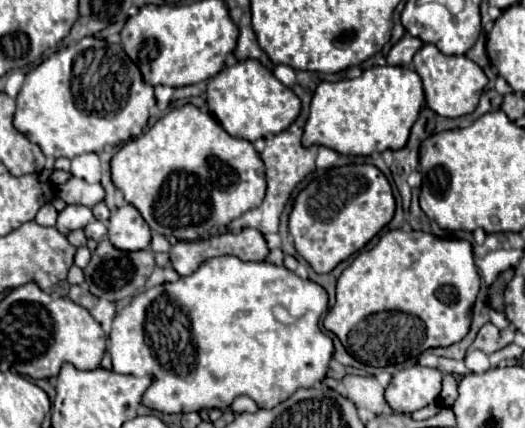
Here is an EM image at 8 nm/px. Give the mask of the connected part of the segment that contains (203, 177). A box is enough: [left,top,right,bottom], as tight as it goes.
[111,103,265,241]

